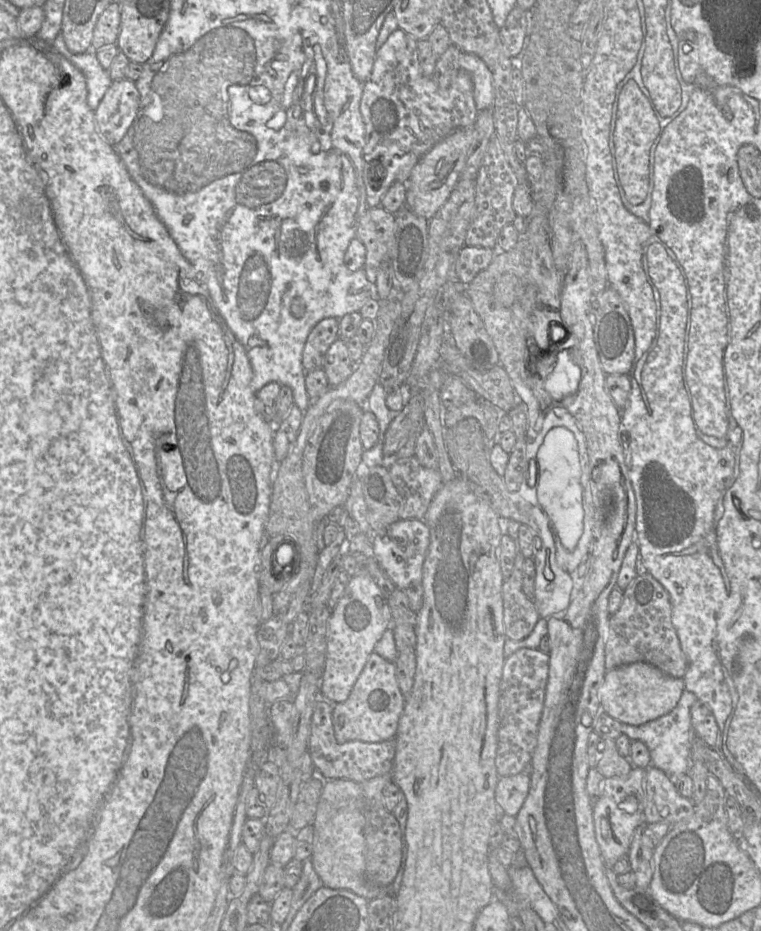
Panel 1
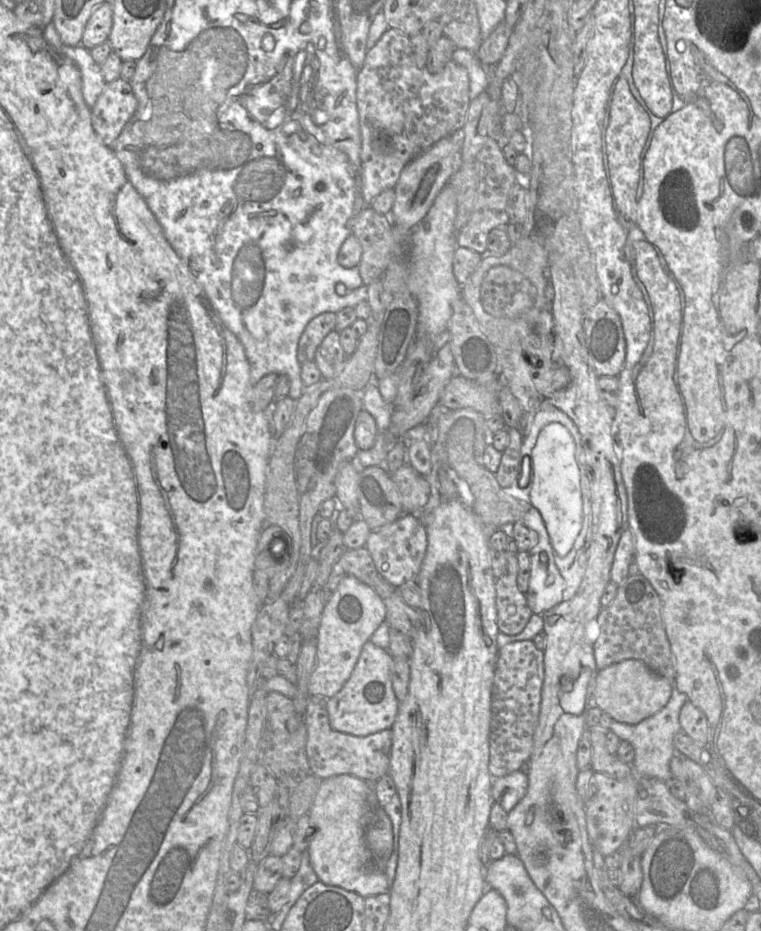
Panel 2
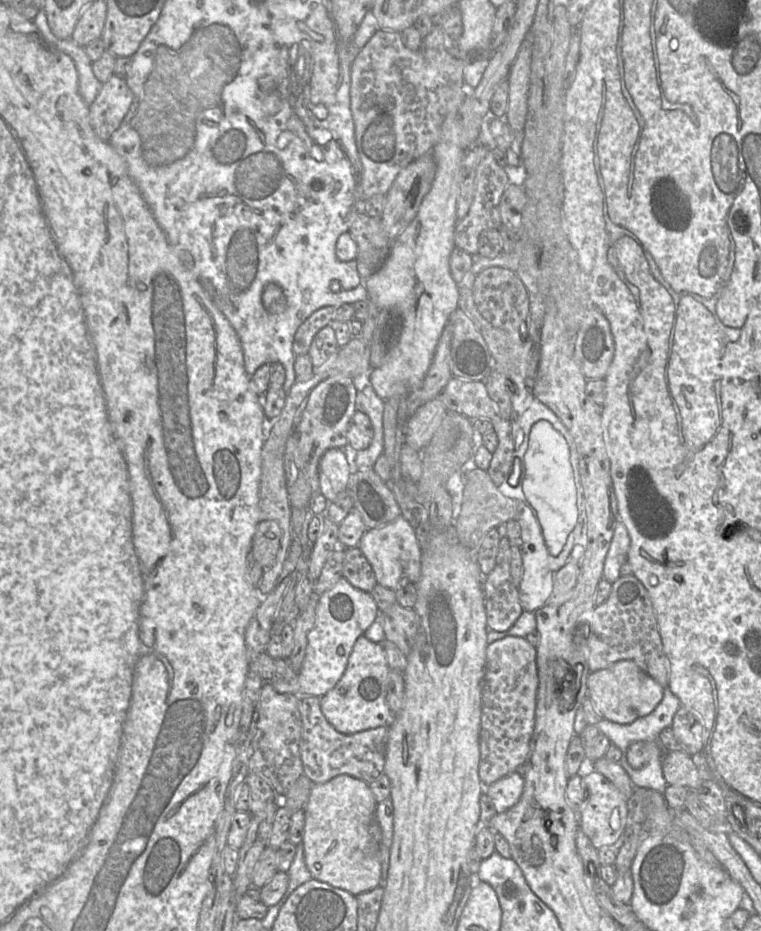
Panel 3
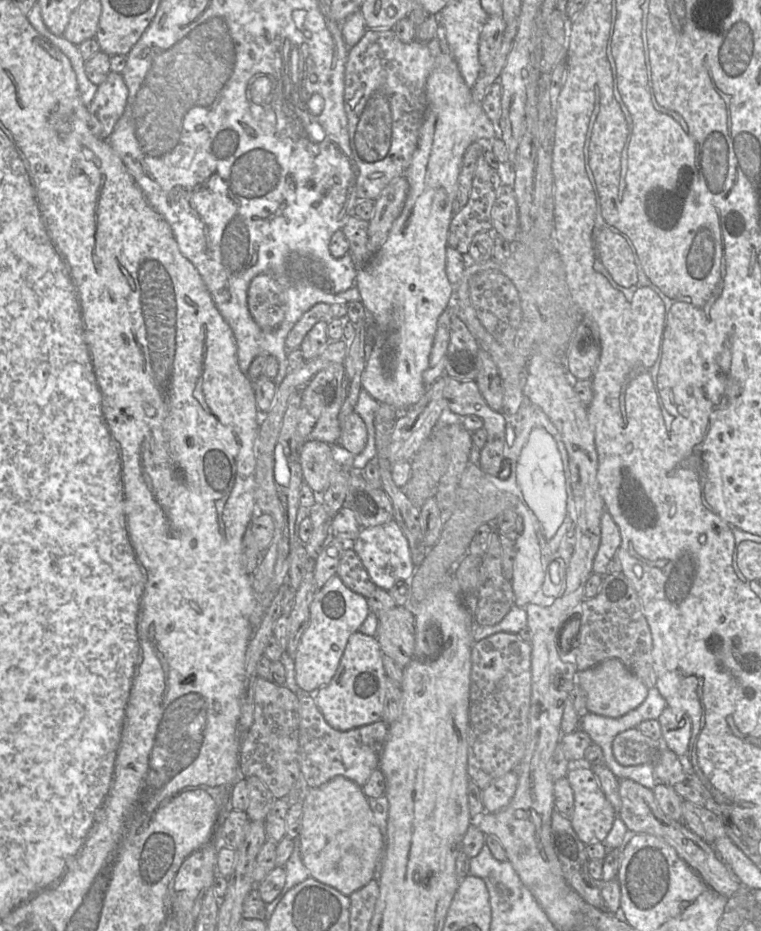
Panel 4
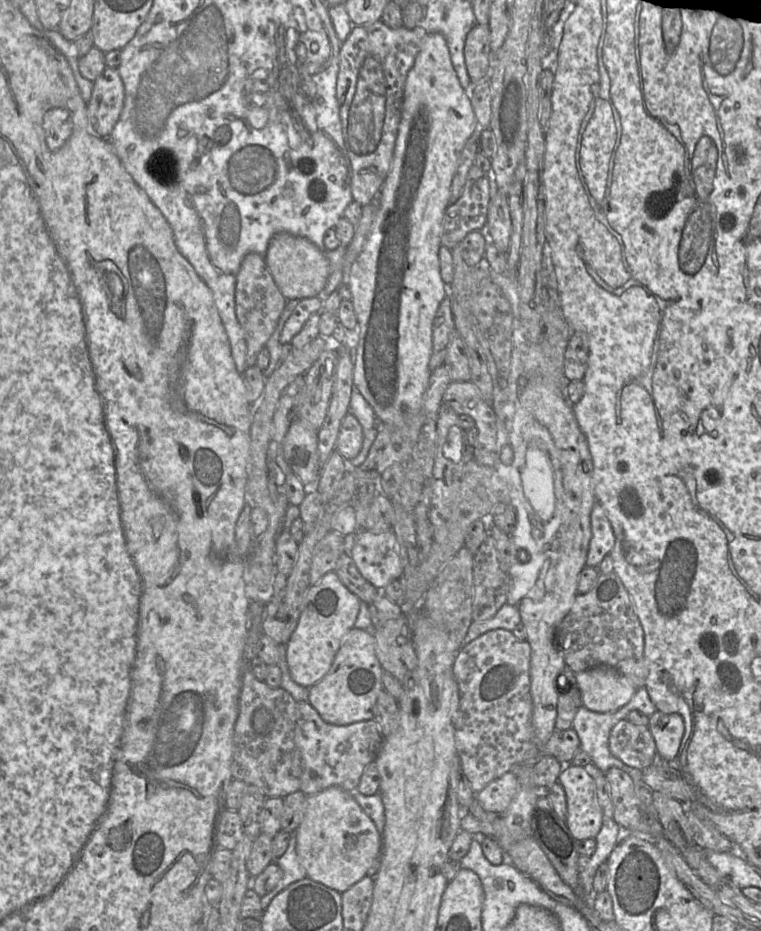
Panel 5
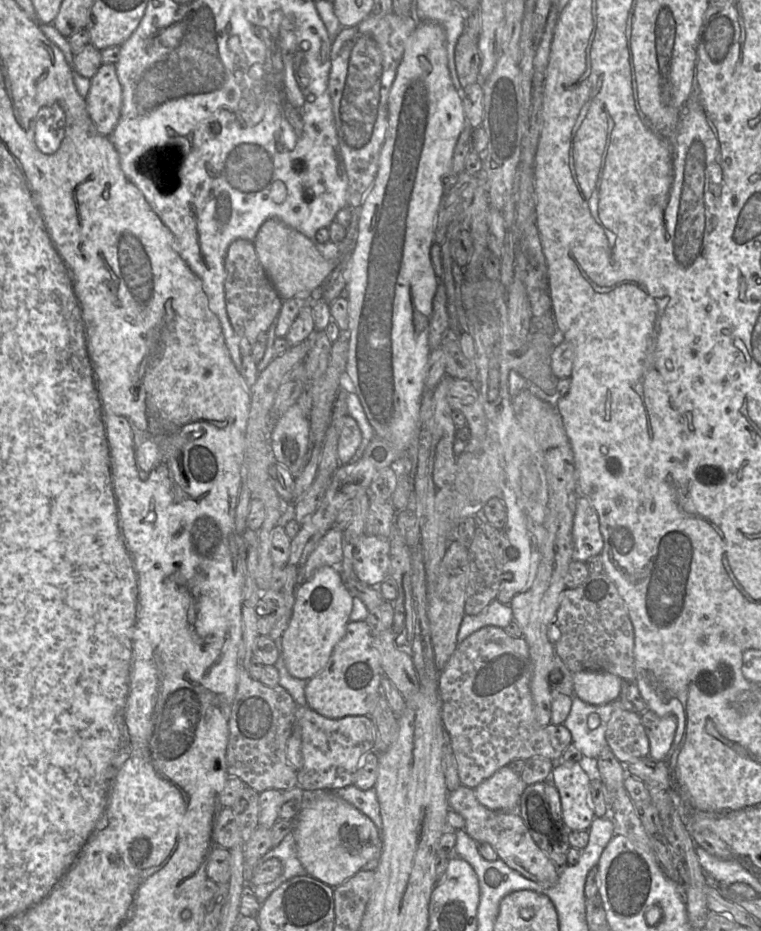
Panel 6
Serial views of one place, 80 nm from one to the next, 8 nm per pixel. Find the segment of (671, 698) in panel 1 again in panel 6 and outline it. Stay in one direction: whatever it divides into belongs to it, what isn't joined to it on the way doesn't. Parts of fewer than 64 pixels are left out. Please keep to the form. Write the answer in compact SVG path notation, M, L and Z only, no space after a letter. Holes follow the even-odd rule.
M597 670L573 674L574 695L591 705L602 705L617 700L623 680L618 676Z

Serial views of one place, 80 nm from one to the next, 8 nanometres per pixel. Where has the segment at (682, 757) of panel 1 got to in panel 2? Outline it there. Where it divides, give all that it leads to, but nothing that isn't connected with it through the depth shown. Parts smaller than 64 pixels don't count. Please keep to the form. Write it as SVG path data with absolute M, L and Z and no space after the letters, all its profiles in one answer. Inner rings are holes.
M674 688L668 703L656 714L635 725L617 721L611 723L609 731L616 734L621 741L630 743L635 751L631 766L637 777L656 778L666 783L672 779L669 765L671 758L676 754L674 737L681 731L679 713L686 702L688 702L688 697Z

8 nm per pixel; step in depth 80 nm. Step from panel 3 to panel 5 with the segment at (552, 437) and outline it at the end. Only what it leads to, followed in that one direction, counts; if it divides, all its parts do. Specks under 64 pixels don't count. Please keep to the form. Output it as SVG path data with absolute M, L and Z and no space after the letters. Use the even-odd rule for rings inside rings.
M535 446L527 450L521 483L524 496L536 514L544 523L550 521L556 509L554 470L544 450Z

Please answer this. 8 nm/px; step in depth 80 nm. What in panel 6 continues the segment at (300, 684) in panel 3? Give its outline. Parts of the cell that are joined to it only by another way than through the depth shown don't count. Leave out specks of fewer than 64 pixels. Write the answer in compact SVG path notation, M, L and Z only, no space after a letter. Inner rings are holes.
M323 566L311 578L299 584L295 591L295 602L287 629L281 637L285 666L291 676L308 681L326 666L337 643L344 637L347 624L351 621L354 596L345 587L337 568Z

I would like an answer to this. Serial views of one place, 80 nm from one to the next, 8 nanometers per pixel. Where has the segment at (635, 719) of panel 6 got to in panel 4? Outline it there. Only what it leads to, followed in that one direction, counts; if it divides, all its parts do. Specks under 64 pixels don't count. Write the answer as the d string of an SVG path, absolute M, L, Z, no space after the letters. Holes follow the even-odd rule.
M631 728L619 733L613 740L612 750L616 760L624 766L655 764L663 743Z

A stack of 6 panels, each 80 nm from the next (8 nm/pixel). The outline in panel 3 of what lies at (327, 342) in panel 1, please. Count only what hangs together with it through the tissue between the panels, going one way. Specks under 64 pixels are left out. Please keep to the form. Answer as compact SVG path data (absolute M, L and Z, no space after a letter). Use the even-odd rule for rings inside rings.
M325 306L312 313L297 329L293 340L293 351L297 355L307 355L313 338L322 328L333 321L335 308Z

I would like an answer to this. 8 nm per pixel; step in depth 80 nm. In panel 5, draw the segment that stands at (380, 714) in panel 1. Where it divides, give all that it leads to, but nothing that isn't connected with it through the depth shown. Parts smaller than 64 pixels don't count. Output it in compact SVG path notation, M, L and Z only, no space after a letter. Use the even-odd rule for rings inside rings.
M353 627L344 636L329 672L309 688L308 701L325 722L333 725L373 720L378 697L384 690L383 672L374 633Z

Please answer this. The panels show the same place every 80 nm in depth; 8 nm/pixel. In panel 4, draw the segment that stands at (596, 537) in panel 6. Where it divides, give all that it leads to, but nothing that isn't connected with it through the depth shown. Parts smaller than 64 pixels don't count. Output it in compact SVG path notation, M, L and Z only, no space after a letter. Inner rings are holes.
M608 512L601 516L601 541L593 561L593 571L600 575L608 574L608 563L616 556L621 544L619 527Z

